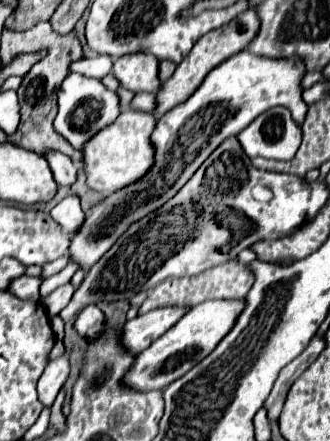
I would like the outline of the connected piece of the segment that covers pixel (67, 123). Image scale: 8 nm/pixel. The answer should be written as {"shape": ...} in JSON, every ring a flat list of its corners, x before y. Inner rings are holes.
{"shape":[[70,73,58,91,58,115,54,119,54,129,72,143,72,147,82,149,82,145,96,135,100,129,110,125,120,115,118,95,108,91,100,79,88,79,84,75]]}

